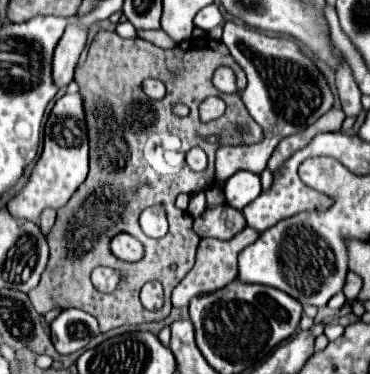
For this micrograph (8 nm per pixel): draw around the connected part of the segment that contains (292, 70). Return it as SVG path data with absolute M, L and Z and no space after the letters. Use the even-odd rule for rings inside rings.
M226 21L222 43L226 43L230 55L246 71L248 87L242 91L242 101L254 121L262 127L264 139L262 143L252 145L220 147L216 153L216 179L228 179L240 169L260 175L280 139L294 135L320 119L334 105L334 95L314 59L302 53L292 39L268 37L244 23Z

